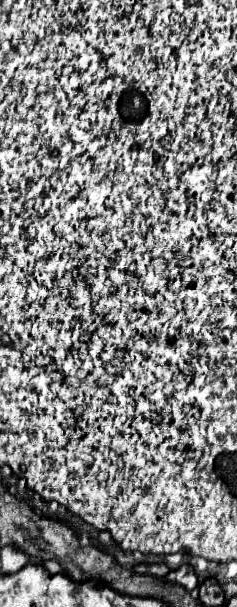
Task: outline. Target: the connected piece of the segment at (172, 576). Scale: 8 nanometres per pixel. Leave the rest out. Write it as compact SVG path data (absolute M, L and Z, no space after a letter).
M181 564L177 570L171 570L167 574L167 580L177 582L177 584L185 586L187 590L193 590L199 584L199 578L197 578L197 574L195 574L195 570L193 570L191 564Z

